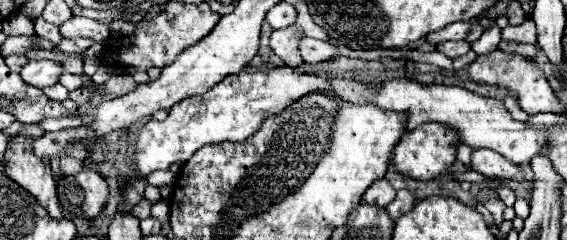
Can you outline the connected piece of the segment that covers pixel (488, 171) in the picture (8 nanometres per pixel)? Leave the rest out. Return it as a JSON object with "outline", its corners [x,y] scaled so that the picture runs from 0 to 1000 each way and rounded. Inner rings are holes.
{"outline":[[[836,625],[832,642],[832,708],[882,750],[907,750],[917,742],[917,708],[910,683],[899,683],[889,650],[871,625]]]}

